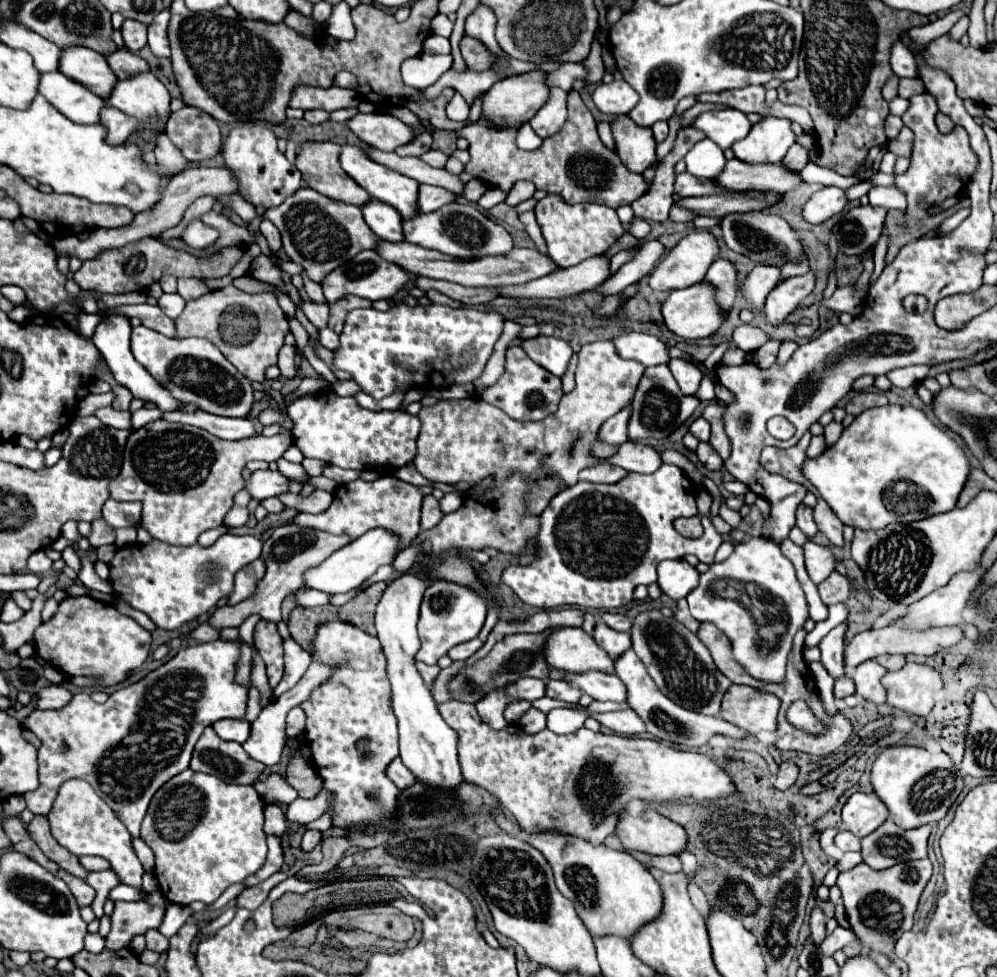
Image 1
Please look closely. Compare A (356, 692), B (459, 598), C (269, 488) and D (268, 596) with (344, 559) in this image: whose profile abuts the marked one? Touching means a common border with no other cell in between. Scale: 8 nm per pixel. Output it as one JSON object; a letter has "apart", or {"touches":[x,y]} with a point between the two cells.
{"A":"apart","B":"apart","C":"apart","D":{"touches":[323,560]}}

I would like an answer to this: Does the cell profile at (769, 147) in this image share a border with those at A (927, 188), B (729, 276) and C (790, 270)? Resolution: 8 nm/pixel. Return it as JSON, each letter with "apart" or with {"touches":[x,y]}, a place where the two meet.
{"A":"apart","B":"apart","C":"apart"}

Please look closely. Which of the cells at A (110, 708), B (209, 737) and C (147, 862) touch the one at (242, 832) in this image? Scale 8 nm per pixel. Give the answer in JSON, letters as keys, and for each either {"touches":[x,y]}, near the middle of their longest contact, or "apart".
{"A":{"touches":[153,796]},"B":{"touches":[219,778]},"C":{"touches":[151,850]}}

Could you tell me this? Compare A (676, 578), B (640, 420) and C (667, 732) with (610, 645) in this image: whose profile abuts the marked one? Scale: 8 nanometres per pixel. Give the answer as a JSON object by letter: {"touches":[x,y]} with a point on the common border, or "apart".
{"A":"apart","B":"apart","C":{"touches":[623,653]}}

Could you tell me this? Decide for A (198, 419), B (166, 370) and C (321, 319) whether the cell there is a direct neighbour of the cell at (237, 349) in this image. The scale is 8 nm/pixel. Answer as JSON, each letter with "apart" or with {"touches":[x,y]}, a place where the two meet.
{"A":"apart","B":{"touches":[219,350]},"C":"apart"}

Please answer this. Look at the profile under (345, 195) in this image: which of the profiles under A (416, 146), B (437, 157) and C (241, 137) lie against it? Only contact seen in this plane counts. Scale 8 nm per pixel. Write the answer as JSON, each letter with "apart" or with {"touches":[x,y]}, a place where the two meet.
{"A":"apart","B":"apart","C":{"touches":[300,173]}}

